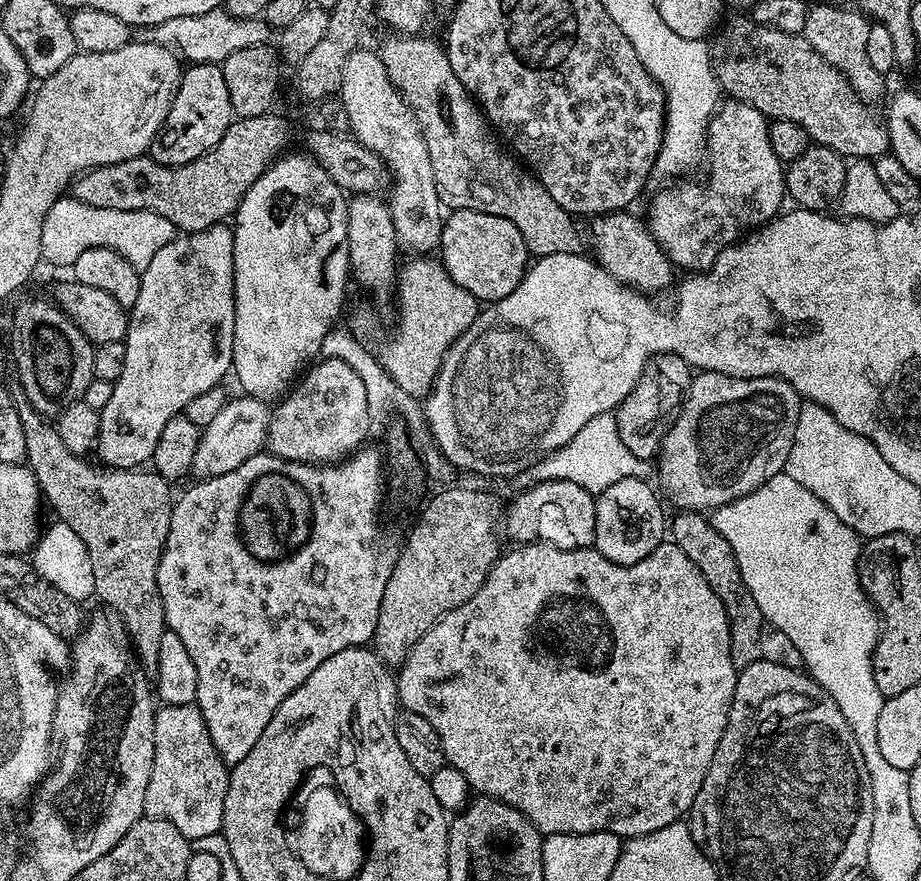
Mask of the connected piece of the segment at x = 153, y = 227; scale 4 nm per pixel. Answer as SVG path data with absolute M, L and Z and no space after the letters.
M61 198L50 206L46 214L46 222L42 222L41 257L52 264L70 266L82 254L82 250L90 250L94 246L106 246L110 250L118 250L130 266L143 270L150 266L154 254L166 246L166 242L177 239L178 229L162 214L153 212L131 212L130 210L106 210L86 206L71 198Z

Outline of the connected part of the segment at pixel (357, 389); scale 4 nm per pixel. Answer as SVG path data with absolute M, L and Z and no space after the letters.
M324 358L313 363L303 373L299 383L275 405L268 421L266 448L273 456L280 456L284 460L302 460L305 464L319 465L339 462L348 459L367 441L364 439L367 438L368 427L372 423L374 417L366 402L366 386L362 386L362 378L358 378L358 374L354 374L354 370L346 366L346 362Z

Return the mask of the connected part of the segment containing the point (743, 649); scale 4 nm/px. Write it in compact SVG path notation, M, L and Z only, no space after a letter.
M680 510L675 514L677 516L673 520L671 517L670 520L671 543L677 544L682 554L686 554L686 558L690 558L690 562L694 562L698 570L702 570L702 578L710 582L710 590L714 590L714 594L718 594L718 598L722 598L726 606L726 614L730 622L730 654L734 666L739 670L754 662L765 660L784 664L787 668L800 668L804 659L798 646L794 646L794 642L790 642L790 638L786 638L786 634L782 634L778 626L770 623L766 614L758 610L758 602L754 602L754 594L746 590L746 582L742 582L742 574L738 570L734 550L730 550L730 542L726 542L726 538L722 538L722 534L714 530L711 519L705 513Z

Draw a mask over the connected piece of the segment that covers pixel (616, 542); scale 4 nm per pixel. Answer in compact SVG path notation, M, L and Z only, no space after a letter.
M639 475L624 476L622 482L606 486L596 496L596 542L595 549L615 564L642 562L662 543L666 536L666 516L660 505L657 489L640 480Z

